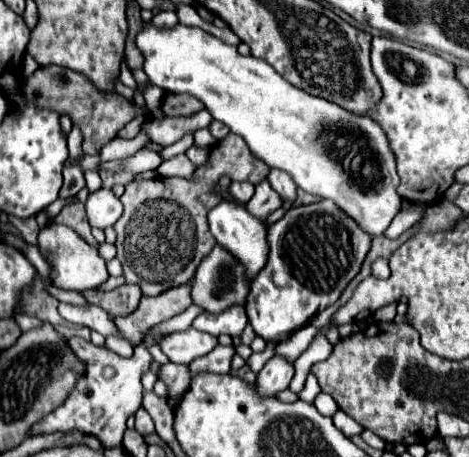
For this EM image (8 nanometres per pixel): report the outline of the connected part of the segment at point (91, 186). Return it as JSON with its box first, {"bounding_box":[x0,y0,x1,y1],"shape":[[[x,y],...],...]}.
{"bounding_box":[84,170,103,193],"shape":[[[86,170],[84,176],[86,179],[86,187],[88,188],[90,193],[102,187],[103,183],[100,178],[99,172]]]}

